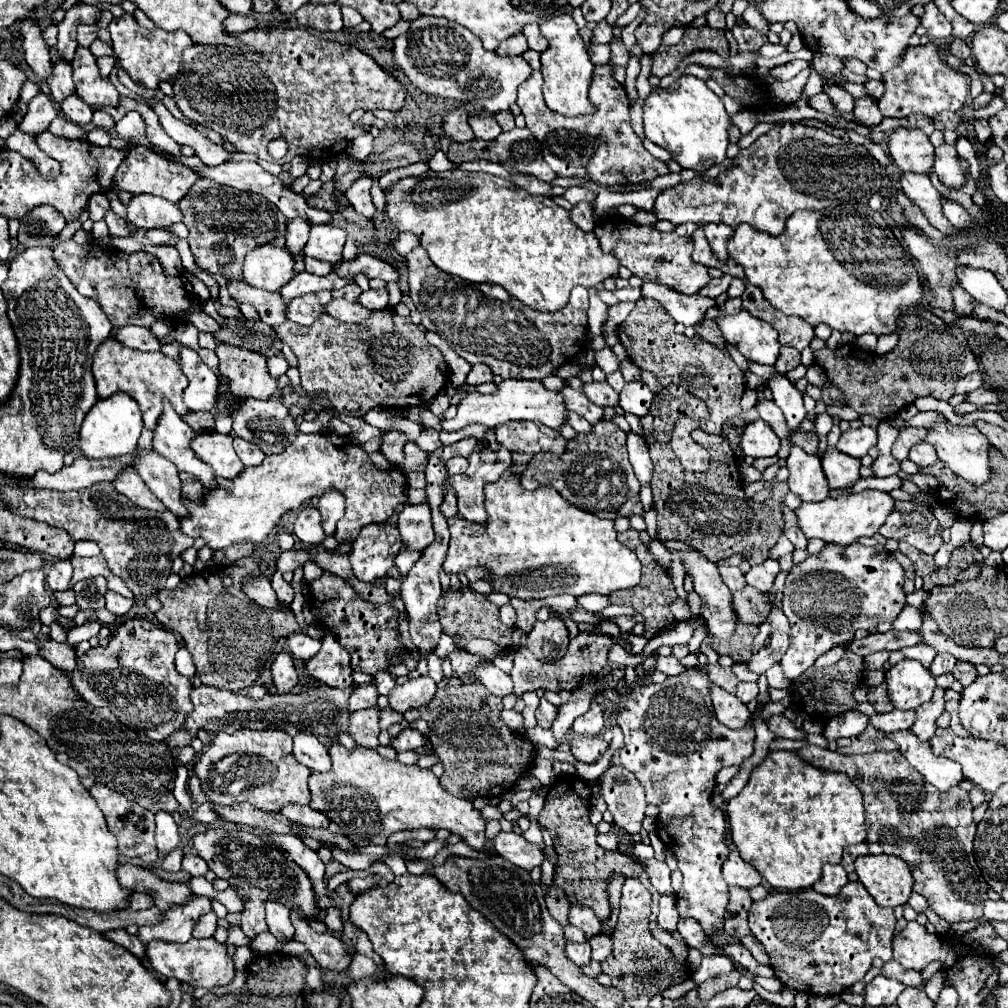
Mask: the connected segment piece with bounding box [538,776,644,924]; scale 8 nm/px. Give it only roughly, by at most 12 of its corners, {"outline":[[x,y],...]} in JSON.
{"outline":[[560,776],[538,822],[558,854],[554,884],[570,904],[610,918],[606,880],[644,874],[596,844],[590,786]]}

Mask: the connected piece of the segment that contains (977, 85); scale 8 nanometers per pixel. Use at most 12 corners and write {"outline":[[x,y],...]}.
{"outline":[[963,65],[960,71],[972,80],[972,98],[982,94],[981,73]]}

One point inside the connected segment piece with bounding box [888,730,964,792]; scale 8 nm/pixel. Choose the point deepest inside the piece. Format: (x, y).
(943, 773)

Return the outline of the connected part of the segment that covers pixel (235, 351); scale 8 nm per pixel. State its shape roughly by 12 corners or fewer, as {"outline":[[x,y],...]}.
{"outline":[[220,344],[226,406],[268,400],[278,382],[262,354]]}

